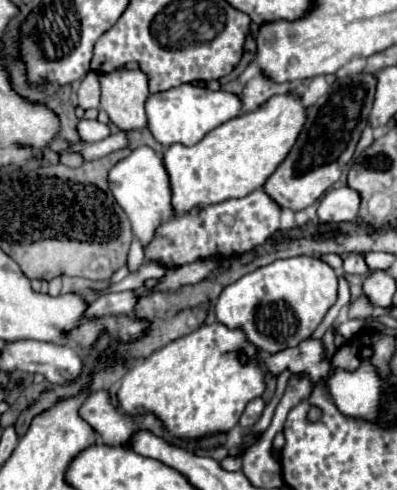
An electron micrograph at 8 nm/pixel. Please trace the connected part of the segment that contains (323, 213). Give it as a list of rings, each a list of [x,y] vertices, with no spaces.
[[[343,187],[343,189],[331,189],[323,195],[317,217],[321,223],[343,223],[353,221],[359,209],[359,197],[357,191]]]

